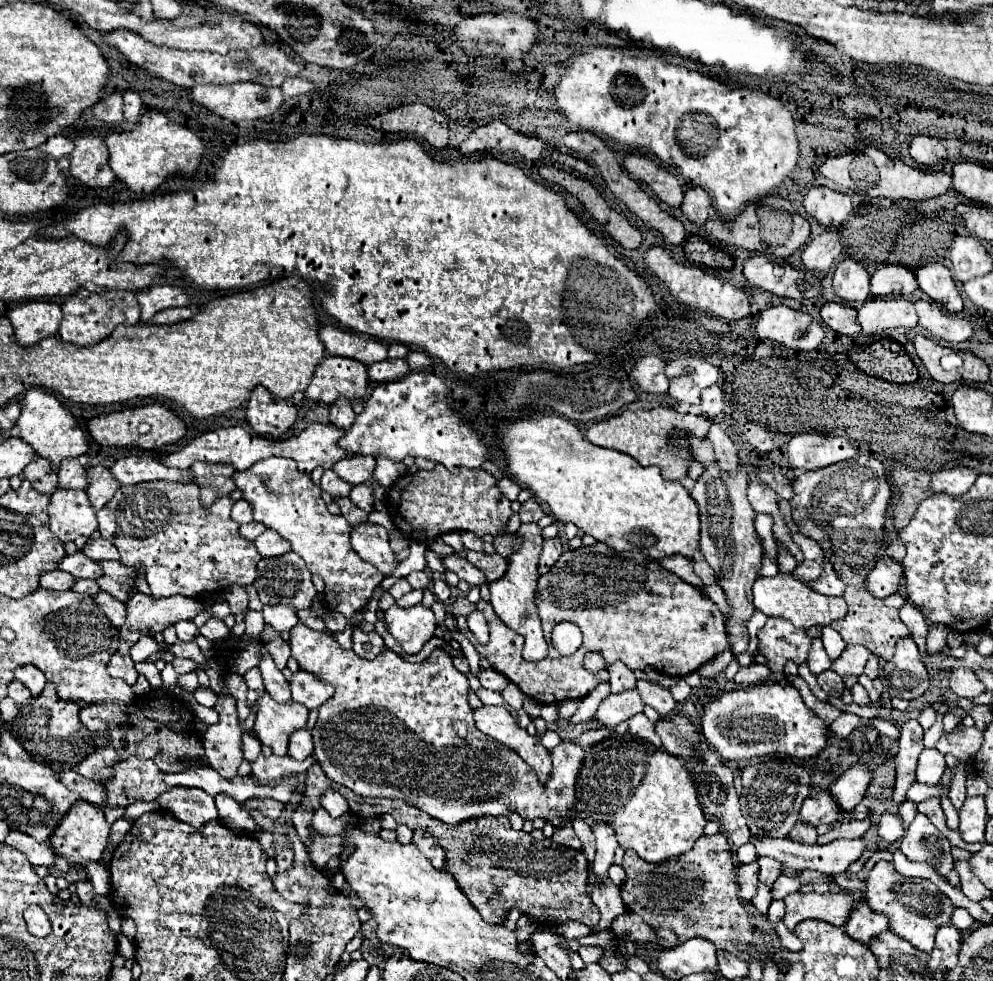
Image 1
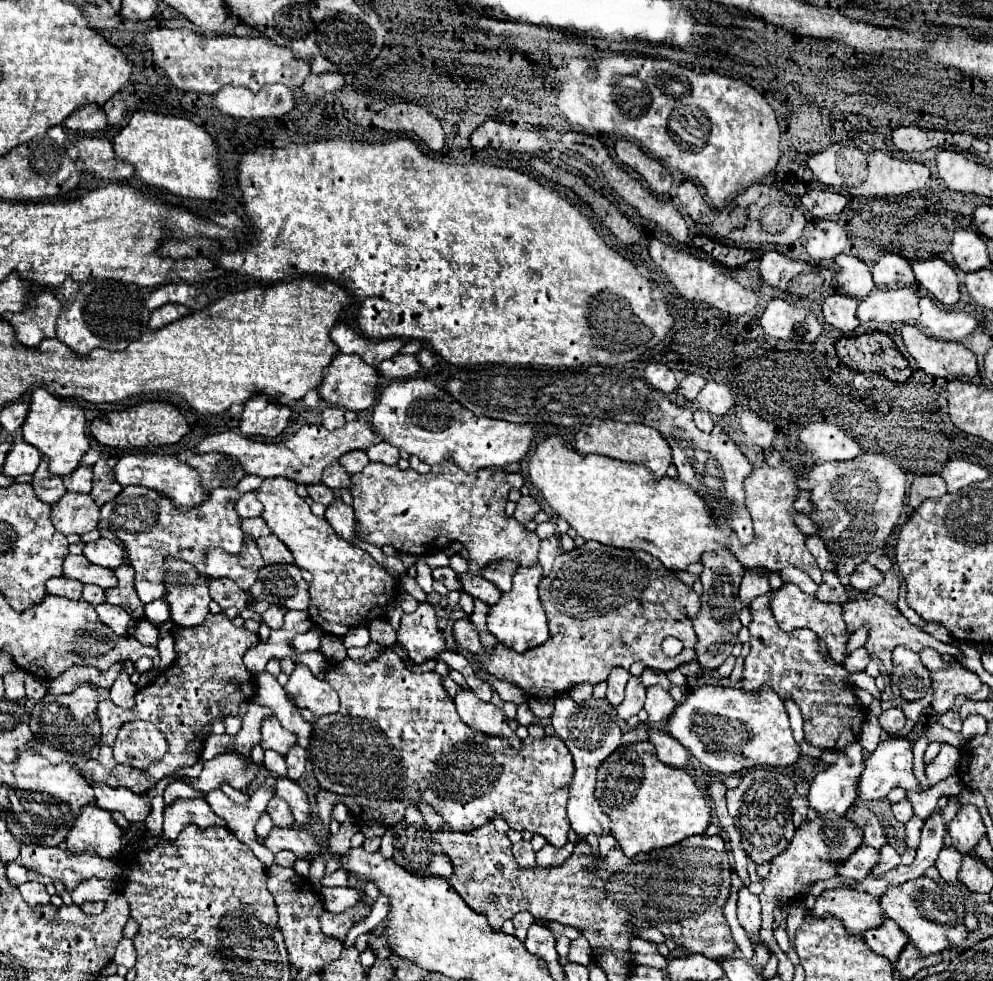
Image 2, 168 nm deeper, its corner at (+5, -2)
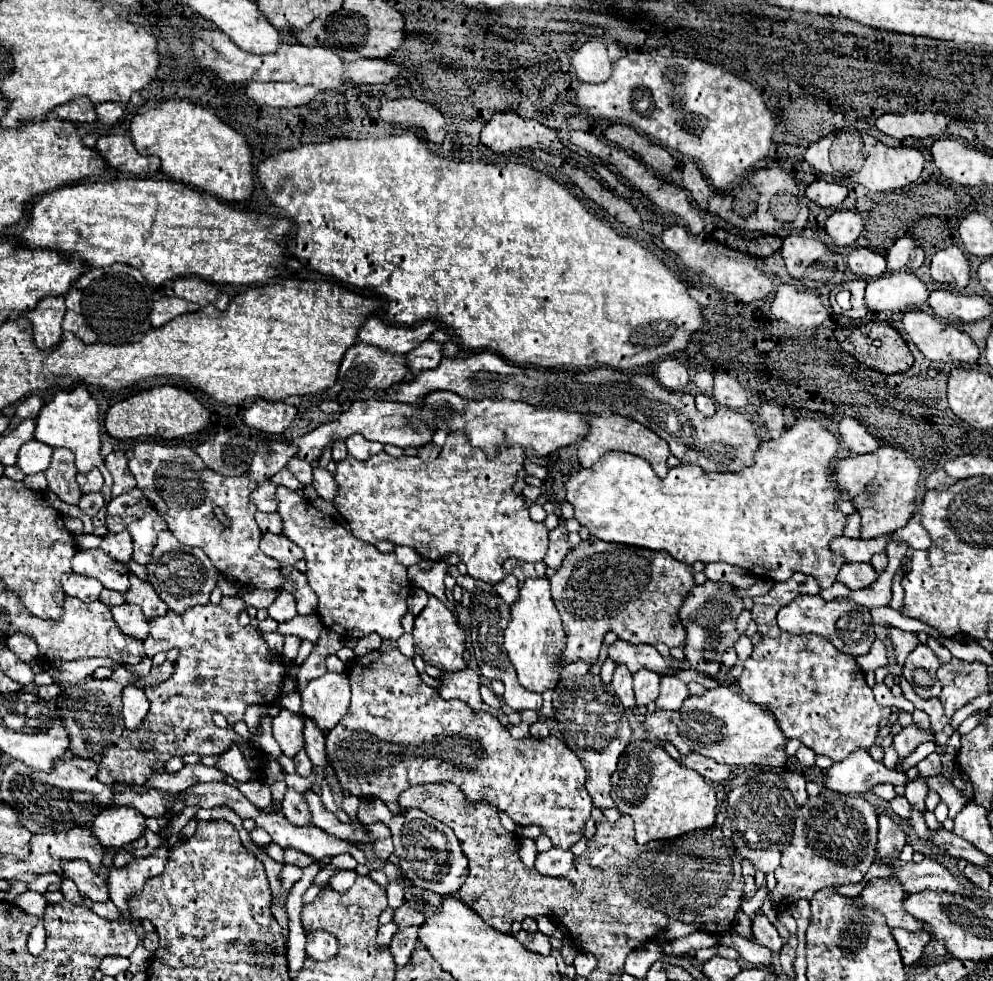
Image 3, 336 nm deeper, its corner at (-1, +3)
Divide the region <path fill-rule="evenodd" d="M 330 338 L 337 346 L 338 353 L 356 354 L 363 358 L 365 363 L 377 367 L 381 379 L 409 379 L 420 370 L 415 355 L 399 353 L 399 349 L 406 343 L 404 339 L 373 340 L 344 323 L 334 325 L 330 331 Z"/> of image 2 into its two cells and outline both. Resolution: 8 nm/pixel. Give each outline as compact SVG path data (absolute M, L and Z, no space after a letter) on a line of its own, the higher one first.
M344 323L334 325L330 331L330 338L337 346L338 353L344 355L356 354L363 358L365 363L373 367L379 366L380 362L394 357L406 343L404 339L400 338L373 340Z
M397 353L394 357L380 362L377 373L381 379L398 381L398 379L409 379L420 370L419 362L415 355Z

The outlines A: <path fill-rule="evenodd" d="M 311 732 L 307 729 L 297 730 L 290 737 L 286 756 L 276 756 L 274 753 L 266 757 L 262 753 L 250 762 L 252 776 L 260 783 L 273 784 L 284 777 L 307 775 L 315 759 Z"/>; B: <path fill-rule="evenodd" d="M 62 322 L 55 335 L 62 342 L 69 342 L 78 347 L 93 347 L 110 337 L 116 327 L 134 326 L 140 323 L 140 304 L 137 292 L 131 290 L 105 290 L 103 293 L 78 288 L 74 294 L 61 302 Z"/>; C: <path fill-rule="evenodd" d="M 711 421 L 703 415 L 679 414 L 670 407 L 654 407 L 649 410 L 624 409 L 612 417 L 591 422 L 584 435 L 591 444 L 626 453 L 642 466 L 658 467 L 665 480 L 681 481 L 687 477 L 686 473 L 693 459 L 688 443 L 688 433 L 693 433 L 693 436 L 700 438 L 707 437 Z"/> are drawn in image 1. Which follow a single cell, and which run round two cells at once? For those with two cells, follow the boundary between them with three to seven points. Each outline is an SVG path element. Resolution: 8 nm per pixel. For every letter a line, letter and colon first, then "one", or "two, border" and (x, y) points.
A: two, border (287, 755), (294, 760), (305, 759), (309, 755), (313, 755)
B: one
C: one

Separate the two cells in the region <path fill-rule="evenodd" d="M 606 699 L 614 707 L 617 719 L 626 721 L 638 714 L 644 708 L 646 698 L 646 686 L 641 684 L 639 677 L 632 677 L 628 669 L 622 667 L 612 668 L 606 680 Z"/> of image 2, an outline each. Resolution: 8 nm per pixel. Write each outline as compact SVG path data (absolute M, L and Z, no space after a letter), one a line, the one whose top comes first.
M622 667L612 668L606 680L606 699L611 706L616 707L620 702L623 702L627 682L631 678L631 672L628 669Z
M632 677L627 682L626 693L623 702L614 707L617 719L626 721L638 714L644 708L646 698L646 686L641 684L639 677Z

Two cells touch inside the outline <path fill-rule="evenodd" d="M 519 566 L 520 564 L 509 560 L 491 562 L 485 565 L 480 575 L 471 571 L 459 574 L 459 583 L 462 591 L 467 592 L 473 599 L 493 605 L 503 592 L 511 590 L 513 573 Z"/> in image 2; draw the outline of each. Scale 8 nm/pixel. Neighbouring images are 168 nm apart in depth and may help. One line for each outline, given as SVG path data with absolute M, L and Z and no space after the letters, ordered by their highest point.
M509 560L491 562L480 571L480 576L493 582L501 593L508 592L512 588L513 573L519 566L520 564Z
M471 571L459 574L459 583L462 591L467 592L473 599L479 599L488 605L495 604L501 597L501 591L493 582L471 573Z

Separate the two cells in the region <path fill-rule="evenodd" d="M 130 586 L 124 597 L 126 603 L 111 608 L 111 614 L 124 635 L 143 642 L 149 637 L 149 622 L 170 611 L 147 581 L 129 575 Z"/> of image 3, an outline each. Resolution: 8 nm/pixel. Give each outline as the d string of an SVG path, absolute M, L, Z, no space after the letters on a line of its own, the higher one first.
M133 574L129 575L130 586L124 597L127 603L139 605L148 621L166 615L170 611L147 581L142 581Z
M123 603L110 607L111 614L119 630L124 635L139 639L143 642L149 637L149 622L142 613L141 607L132 603Z

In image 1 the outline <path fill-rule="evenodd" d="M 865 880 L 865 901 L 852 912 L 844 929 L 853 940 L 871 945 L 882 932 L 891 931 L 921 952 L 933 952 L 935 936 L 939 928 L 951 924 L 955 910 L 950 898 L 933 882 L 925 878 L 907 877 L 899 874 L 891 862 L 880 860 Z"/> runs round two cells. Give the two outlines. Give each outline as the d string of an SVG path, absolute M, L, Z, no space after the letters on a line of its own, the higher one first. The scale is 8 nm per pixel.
M880 860L867 877L864 894L868 906L888 918L893 934L907 940L921 952L933 952L939 928L951 924L955 906L950 898L930 880L899 874L889 861Z
M863 901L856 908L856 911L852 912L847 925L844 925L843 928L853 940L871 945L872 940L882 932L891 931L891 922L886 916L875 912L868 906L868 903Z

